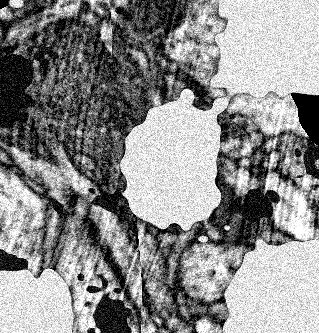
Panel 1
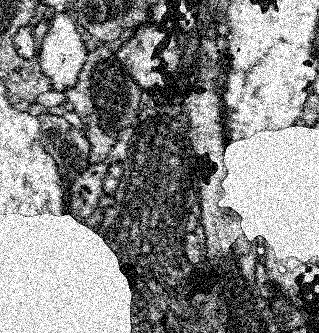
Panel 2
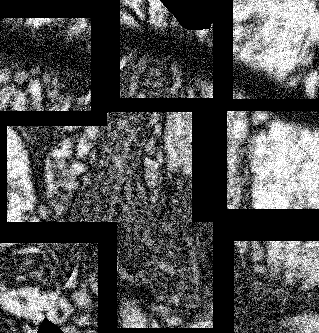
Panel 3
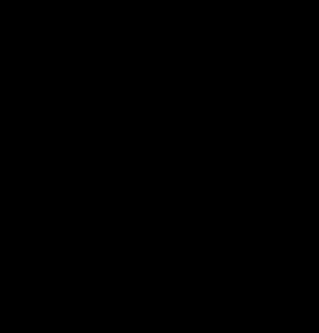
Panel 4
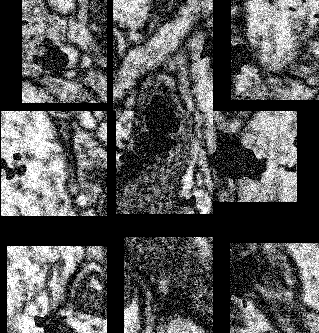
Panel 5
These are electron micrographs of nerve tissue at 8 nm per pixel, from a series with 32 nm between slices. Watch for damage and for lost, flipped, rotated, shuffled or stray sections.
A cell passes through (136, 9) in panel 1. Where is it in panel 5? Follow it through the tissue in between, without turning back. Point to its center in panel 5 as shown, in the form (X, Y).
(94, 307)

